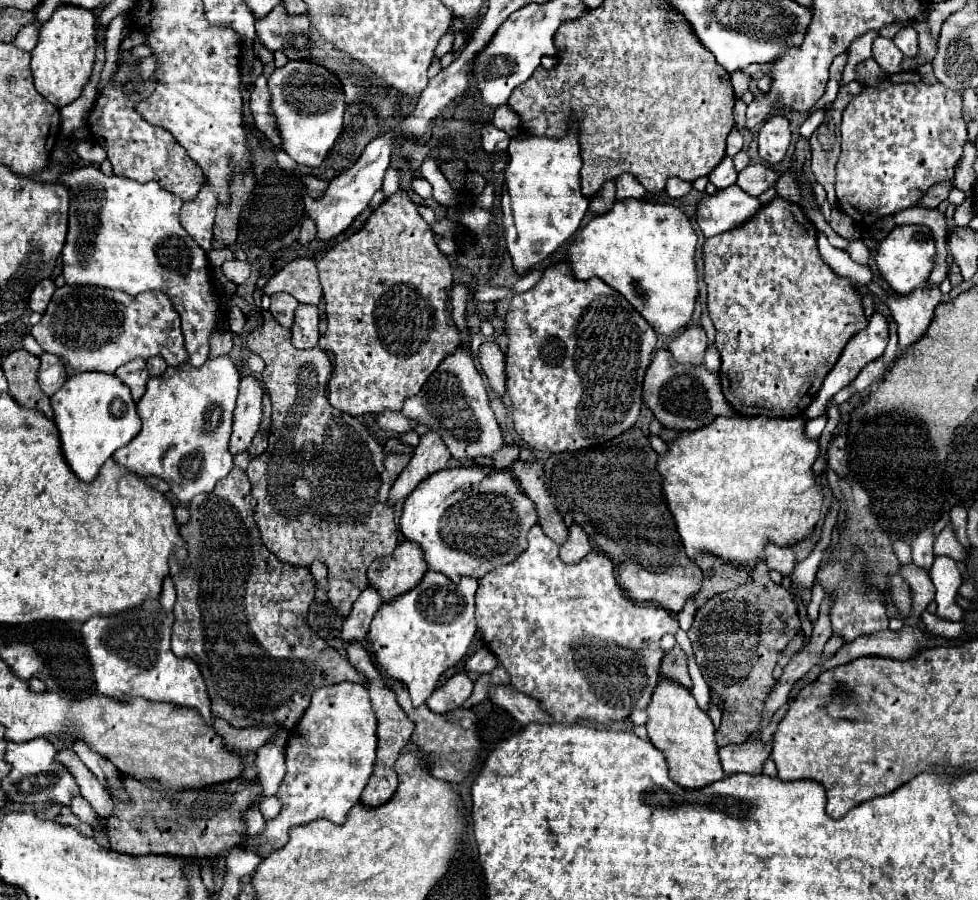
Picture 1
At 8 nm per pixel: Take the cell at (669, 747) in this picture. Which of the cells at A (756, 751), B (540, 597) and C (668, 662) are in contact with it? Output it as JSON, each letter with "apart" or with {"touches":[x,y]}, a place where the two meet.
{"A":{"touches":[720,762]},"B":{"touches":[652,693]},"C":{"touches":[675,683]}}

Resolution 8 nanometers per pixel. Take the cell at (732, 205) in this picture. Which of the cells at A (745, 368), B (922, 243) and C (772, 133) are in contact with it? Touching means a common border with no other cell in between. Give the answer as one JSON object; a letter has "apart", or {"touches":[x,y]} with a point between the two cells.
{"A":{"touches":[735,226]},"B":"apart","C":"apart"}

